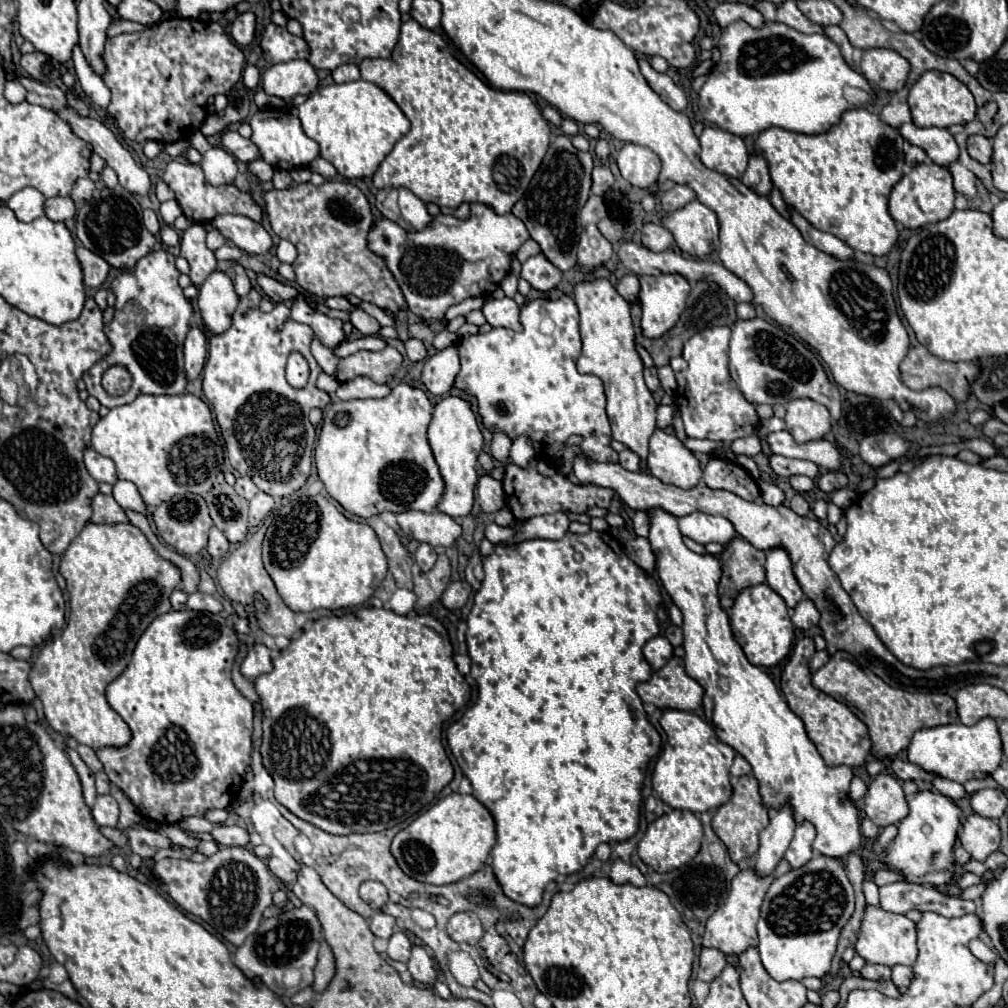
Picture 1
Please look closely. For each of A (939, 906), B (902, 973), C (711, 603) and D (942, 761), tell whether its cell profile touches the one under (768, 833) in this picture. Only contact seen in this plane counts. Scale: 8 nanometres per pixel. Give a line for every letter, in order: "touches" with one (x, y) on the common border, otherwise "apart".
A: apart
B: apart
C: touches (790, 810)
D: apart

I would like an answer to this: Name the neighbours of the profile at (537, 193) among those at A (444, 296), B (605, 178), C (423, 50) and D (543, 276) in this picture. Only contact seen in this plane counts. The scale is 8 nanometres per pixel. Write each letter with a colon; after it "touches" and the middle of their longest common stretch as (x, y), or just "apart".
A: touches (522, 222)
B: touches (591, 178)
C: touches (534, 173)
D: touches (551, 262)

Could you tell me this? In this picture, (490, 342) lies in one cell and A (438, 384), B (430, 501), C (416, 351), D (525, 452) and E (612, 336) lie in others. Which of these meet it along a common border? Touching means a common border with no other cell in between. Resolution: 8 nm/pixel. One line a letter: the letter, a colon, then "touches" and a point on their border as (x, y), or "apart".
A: touches (459, 364)
B: apart
C: apart
D: touches (530, 440)
E: touches (590, 373)

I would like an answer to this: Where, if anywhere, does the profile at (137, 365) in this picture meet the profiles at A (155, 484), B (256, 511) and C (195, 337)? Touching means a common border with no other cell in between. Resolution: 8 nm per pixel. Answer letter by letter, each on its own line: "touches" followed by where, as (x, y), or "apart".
A: touches (147, 394)
B: apart
C: touches (183, 354)

